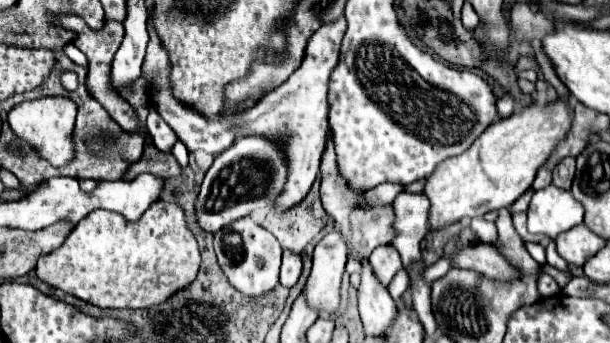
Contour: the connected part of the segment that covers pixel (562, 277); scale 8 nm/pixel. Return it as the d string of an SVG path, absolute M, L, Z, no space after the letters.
M542 266L542 270L544 272L548 272L552 278L556 278L556 282L558 282L558 286L560 288L564 288L566 284L568 284L568 280L572 280L572 274L570 272L562 272L562 270L556 270L556 268L552 268L552 266Z

